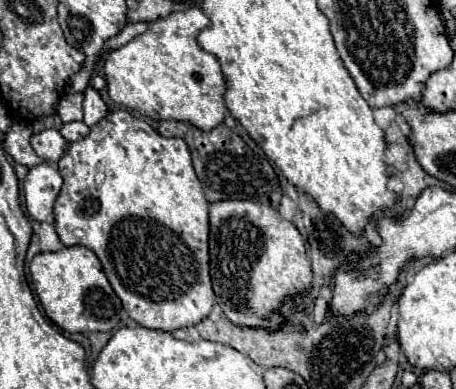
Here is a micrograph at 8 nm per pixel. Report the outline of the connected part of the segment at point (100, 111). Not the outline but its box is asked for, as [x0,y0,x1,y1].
[84,85,108,127]

